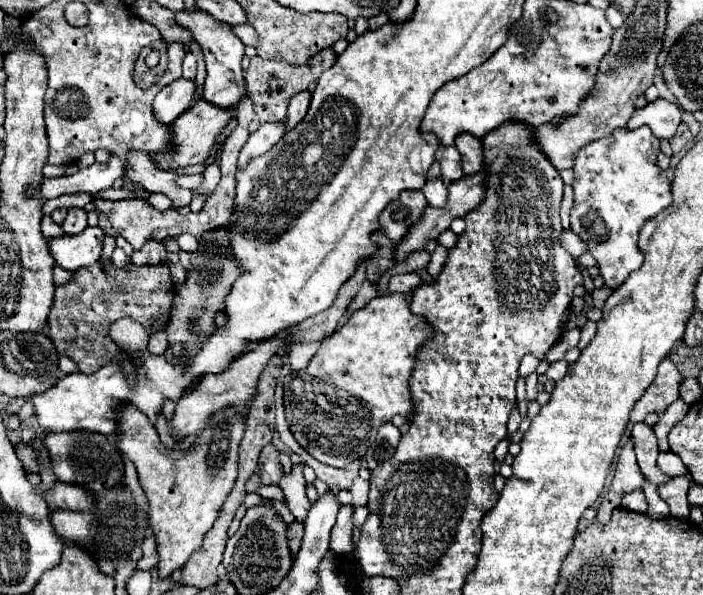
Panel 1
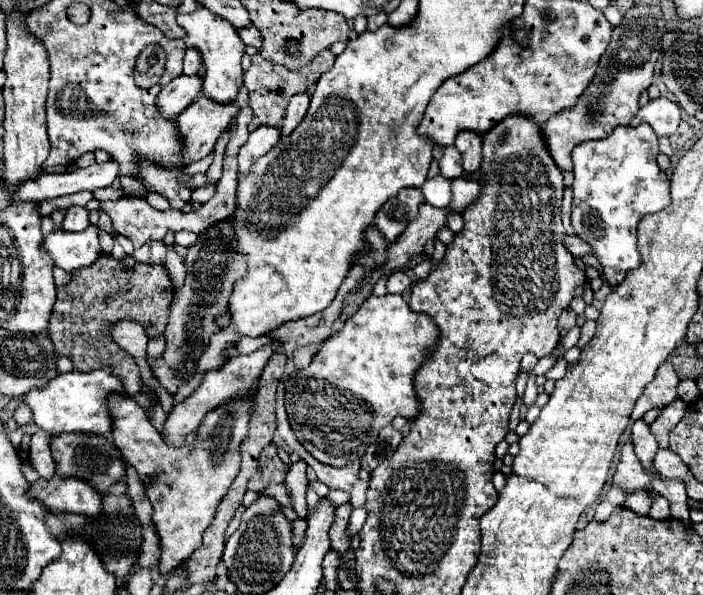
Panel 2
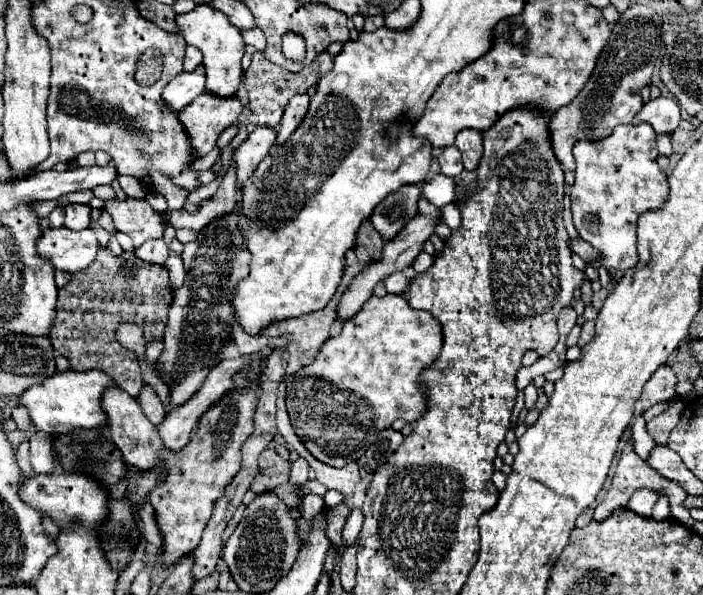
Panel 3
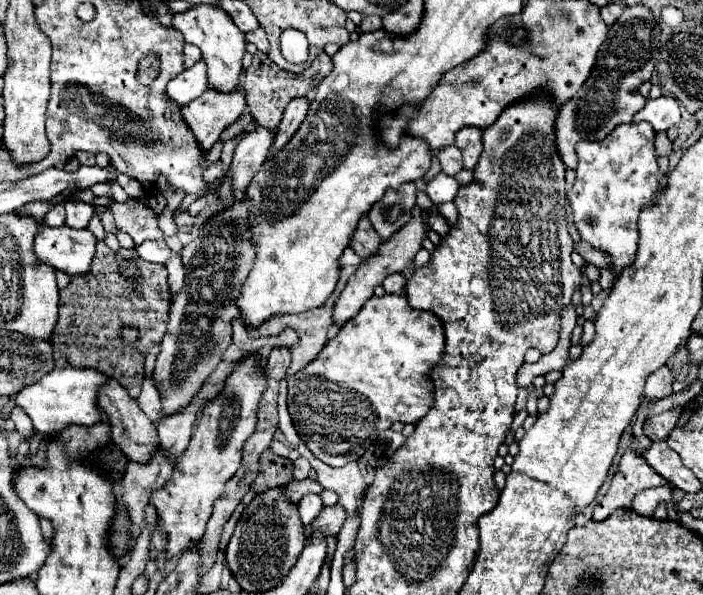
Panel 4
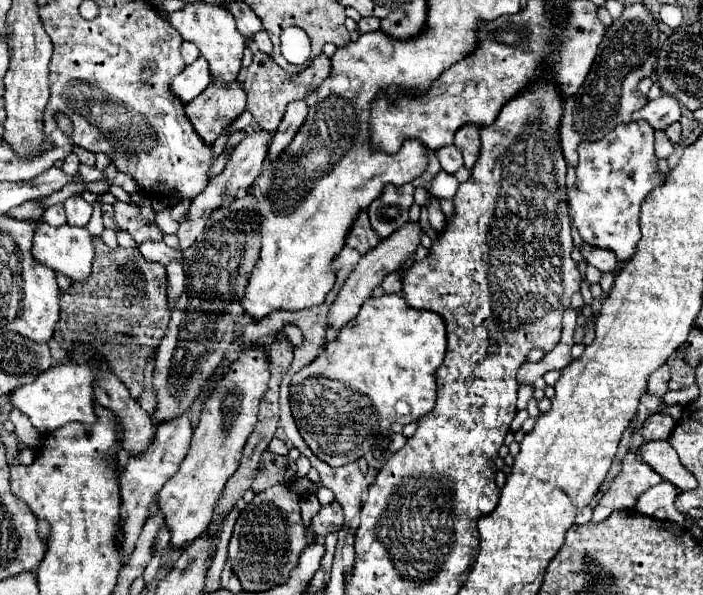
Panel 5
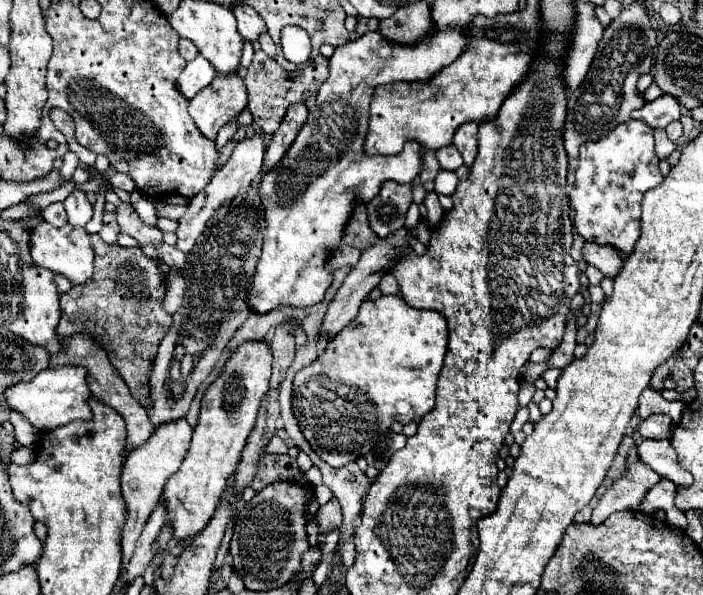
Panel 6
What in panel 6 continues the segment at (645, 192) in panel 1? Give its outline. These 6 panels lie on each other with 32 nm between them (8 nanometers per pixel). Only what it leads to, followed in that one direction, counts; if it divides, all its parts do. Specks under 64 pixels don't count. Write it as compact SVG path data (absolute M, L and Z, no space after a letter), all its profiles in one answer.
M628 120L598 142L584 142L578 156L576 184L570 192L574 228L578 234L588 242L612 244L620 252L630 254L640 238L644 192L664 180L664 176L660 176L658 162L652 128L642 120Z

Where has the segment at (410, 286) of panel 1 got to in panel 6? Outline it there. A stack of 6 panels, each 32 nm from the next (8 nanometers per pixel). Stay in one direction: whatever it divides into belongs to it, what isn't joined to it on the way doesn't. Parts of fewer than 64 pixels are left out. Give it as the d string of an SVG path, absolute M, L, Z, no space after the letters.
M384 274L380 284L378 284L378 288L380 288L382 294L398 294L400 292L400 288L398 288L398 284L396 284L392 274Z

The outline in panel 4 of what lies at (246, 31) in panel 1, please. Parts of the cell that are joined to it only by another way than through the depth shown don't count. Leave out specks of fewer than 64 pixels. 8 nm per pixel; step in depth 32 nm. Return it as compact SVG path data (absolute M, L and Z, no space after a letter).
M258 28L258 30L252 32L252 34L246 34L246 40L248 40L248 42L254 42L254 44L258 46L258 50L262 50L262 52L268 52L268 48L270 48L268 36L266 36L266 32L264 32L262 28Z

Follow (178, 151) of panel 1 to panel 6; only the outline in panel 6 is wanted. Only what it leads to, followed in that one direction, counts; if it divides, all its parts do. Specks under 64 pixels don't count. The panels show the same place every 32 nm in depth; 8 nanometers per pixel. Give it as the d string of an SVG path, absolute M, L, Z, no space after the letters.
M230 72L228 76L216 76L206 88L202 88L188 106L190 116L196 120L196 126L204 132L206 138L214 140L218 130L234 116L238 116L248 104L248 90L244 88L244 78L238 72Z

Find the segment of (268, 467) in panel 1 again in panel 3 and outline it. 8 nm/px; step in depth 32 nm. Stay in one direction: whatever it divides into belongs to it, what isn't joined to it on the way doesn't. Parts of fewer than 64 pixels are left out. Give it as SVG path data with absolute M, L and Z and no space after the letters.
M266 448L260 454L258 466L260 466L260 472L254 478L254 482L250 484L250 490L256 494L262 494L274 486L286 484L288 476L290 476L290 468L292 468L292 464L288 460L280 458L272 448Z

